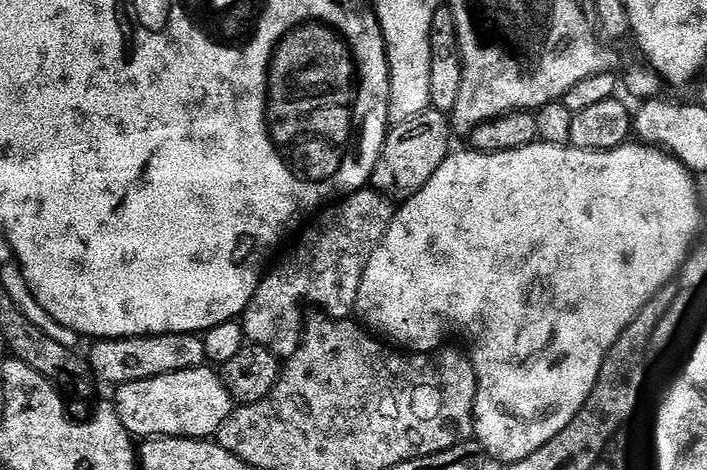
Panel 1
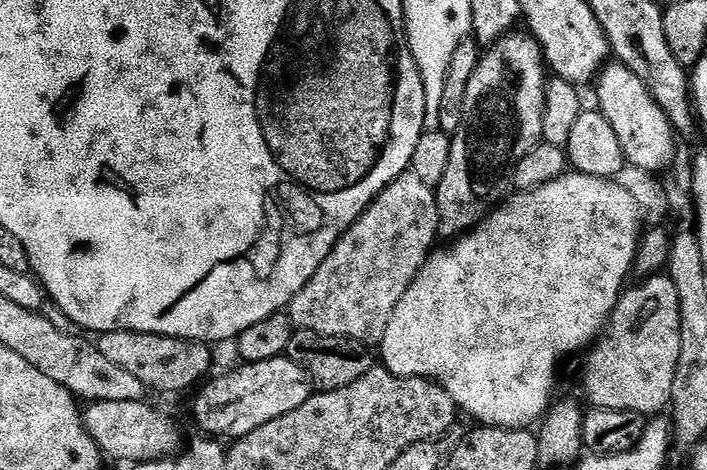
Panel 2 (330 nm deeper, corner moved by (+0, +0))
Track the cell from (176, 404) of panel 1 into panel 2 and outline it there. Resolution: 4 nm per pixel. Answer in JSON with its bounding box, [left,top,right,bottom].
[192,355,309,437]

